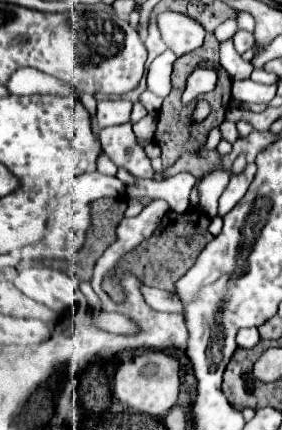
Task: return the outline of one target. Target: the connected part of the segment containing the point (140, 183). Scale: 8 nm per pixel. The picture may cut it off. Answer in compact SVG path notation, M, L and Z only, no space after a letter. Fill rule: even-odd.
M179 173L167 181L151 181L151 179L135 179L131 187L127 187L127 195L131 197L149 197L149 199L165 199L169 208L176 213L184 213L190 205L190 194L197 179L191 173Z

